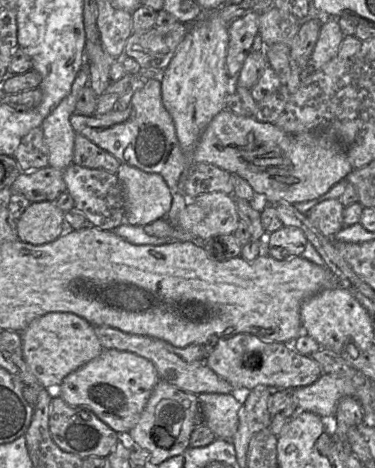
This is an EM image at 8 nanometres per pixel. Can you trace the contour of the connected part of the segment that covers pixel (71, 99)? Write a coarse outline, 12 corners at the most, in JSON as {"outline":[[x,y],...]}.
{"outline":[[88,63],[69,94],[44,119],[41,129],[49,166],[73,163],[75,132],[70,118],[85,86]]}

